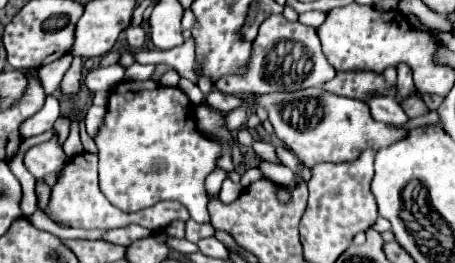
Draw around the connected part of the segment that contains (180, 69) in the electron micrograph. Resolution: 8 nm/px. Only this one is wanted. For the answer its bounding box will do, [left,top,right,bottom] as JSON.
[136,40,198,82]

